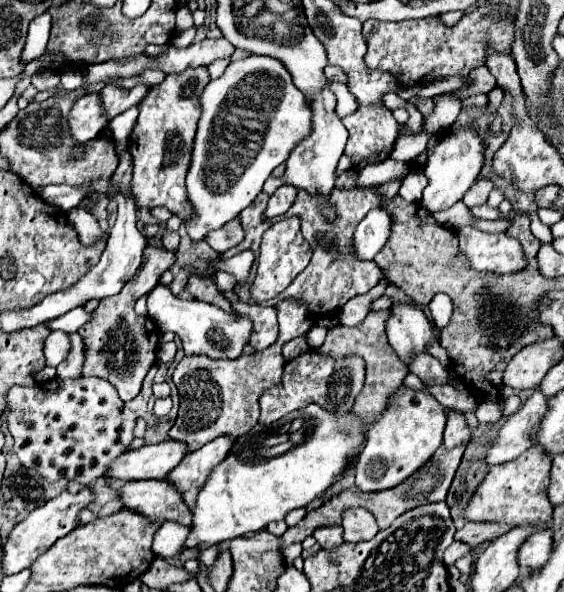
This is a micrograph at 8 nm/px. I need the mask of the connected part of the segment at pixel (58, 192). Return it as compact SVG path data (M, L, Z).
M50 184L50 186L42 188L42 198L46 202L52 202L52 206L60 206L62 210L70 210L72 206L78 206L86 194L88 194L88 190L76 188L76 186Z

